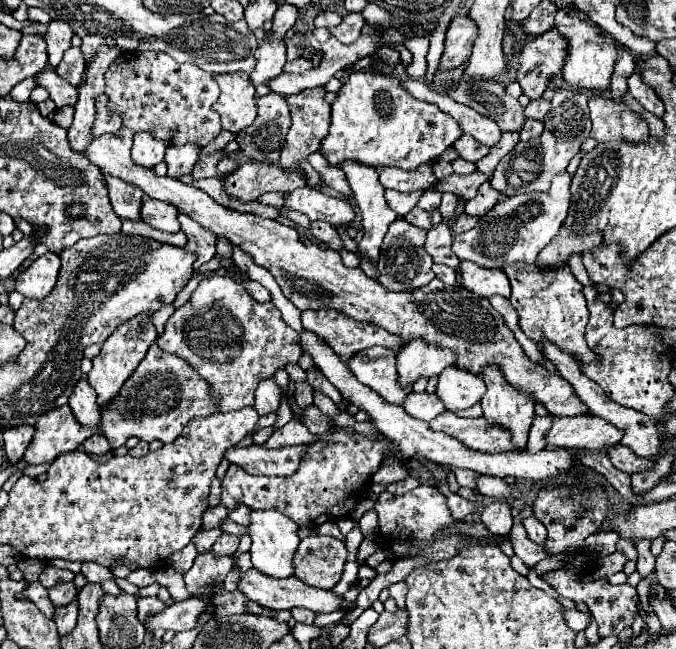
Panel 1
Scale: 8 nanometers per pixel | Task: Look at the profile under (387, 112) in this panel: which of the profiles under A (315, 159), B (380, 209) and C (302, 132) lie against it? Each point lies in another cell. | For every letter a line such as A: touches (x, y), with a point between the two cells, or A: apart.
A: touches (327, 160)
B: touches (358, 162)
C: touches (328, 128)

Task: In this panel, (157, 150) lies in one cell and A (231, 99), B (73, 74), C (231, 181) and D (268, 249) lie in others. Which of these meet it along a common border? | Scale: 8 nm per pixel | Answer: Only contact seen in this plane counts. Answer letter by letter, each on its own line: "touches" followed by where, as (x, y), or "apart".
A: apart
B: apart
C: apart
D: touches (133, 161)

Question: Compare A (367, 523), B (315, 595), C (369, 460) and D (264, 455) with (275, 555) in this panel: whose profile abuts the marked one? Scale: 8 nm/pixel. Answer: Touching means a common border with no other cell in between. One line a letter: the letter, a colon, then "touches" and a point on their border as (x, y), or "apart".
A: apart
B: touches (271, 576)
C: touches (279, 512)
D: apart

